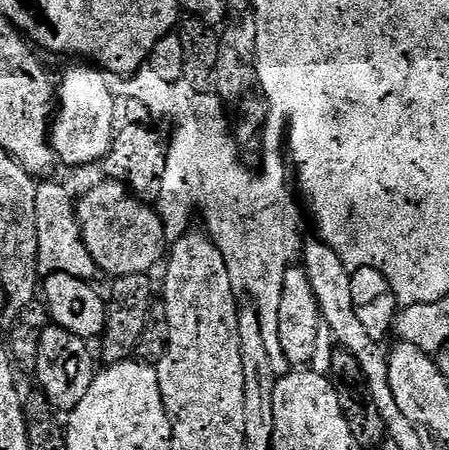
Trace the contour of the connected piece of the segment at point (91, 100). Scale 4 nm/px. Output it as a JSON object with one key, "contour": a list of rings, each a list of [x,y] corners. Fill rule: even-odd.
{"contour":[[[93,65],[69,67],[61,75],[55,91],[55,118],[51,123],[51,146],[54,155],[69,167],[85,167],[88,163],[100,164],[113,144],[113,95],[109,92],[110,80]]]}

